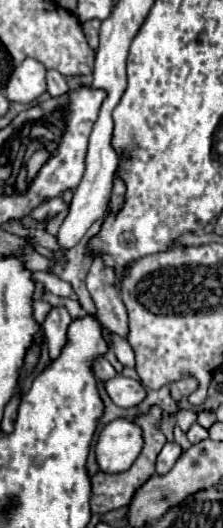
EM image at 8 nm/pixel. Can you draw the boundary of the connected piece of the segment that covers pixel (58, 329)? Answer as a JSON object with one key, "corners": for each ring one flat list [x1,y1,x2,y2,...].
{"corners":[[53,307,51,313,47,315,43,329,49,345,49,359,55,361,59,357,63,345,67,345,67,329,71,325,71,317,63,307]]}

